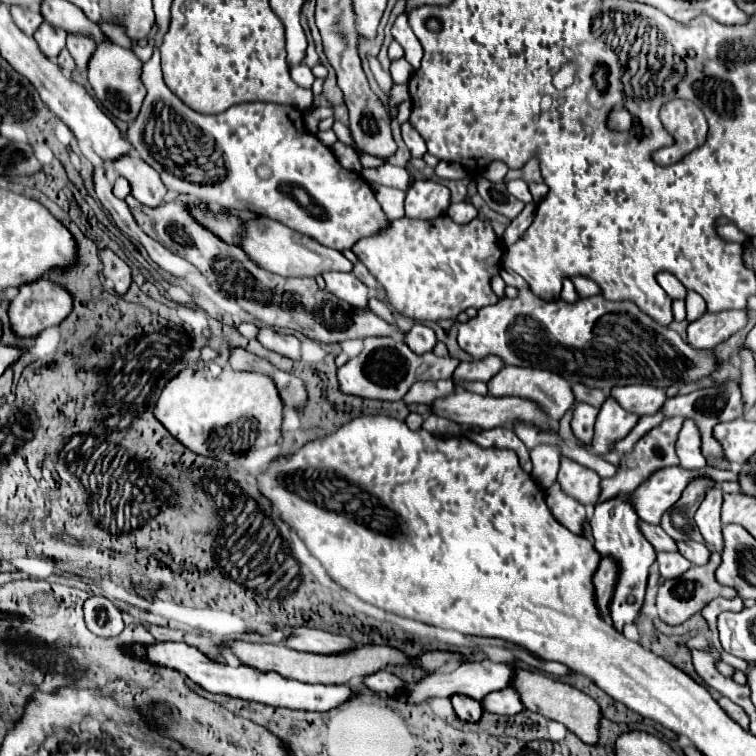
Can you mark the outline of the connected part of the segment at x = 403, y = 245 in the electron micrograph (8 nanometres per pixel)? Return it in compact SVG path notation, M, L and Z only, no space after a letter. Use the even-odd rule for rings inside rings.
M433 180L413 182L413 186L405 198L405 216L407 218L389 222L387 228L379 230L373 236L361 238L353 246L353 252L359 256L359 260L383 284L385 300L403 316L409 316L419 322L425 322L425 320L437 322L441 318L457 318L457 314L467 310L469 306L479 310L483 306L491 306L491 304L499 302L499 298L491 290L489 280L501 268L503 250L499 248L497 236L495 236L491 224L487 220L475 218L473 222L461 226L461 224L455 224L451 218L439 218L447 212L449 204L451 204L451 192L447 186L433 182Z

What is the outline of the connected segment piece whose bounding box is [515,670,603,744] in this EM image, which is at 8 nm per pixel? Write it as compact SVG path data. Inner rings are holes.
M519 670L519 678L515 678L515 690L519 690L519 696L523 698L523 706L527 710L537 712L549 720L561 722L585 744L599 742L599 726L601 726L603 714L601 714L599 704L585 692L581 692L565 682L559 682L555 678L549 678L543 672L529 672L529 670Z

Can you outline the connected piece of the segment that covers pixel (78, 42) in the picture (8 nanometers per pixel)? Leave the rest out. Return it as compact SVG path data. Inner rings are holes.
M69 36L69 38L67 38L67 50L71 52L77 68L79 68L81 72L85 72L87 62L89 62L89 58L91 58L93 52L95 52L95 44L91 42L91 38L71 38L71 36Z

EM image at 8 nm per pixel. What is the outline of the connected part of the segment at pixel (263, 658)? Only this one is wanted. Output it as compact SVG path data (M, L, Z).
M229 640L223 644L229 652L233 652L241 664L257 668L261 672L277 672L283 678L299 680L305 684L347 684L361 680L363 676L375 674L383 664L405 664L409 662L407 656L403 656L399 650L391 646L359 646L359 650L351 650L351 654L339 654L339 656L319 656L319 654L307 654L297 652L287 646L277 644L249 644L243 640Z

